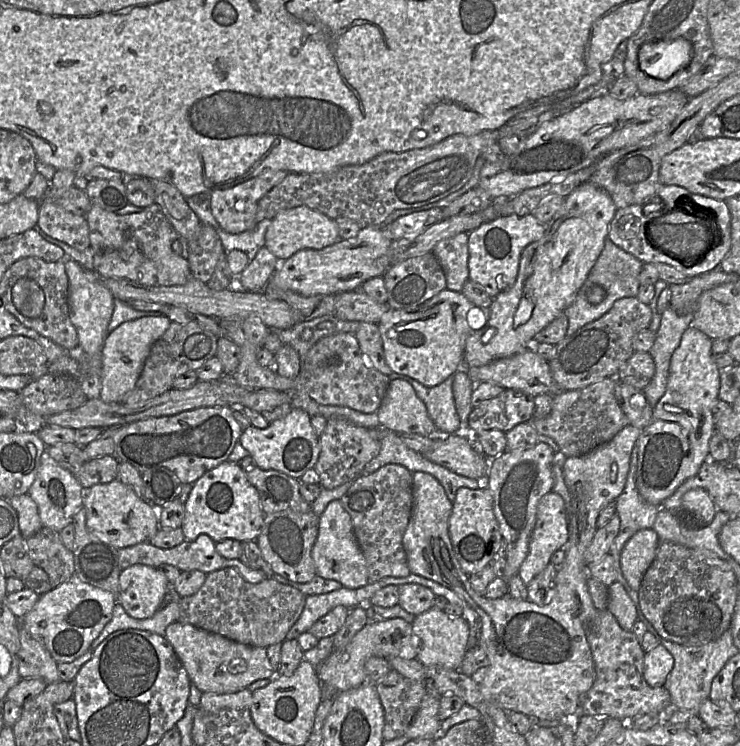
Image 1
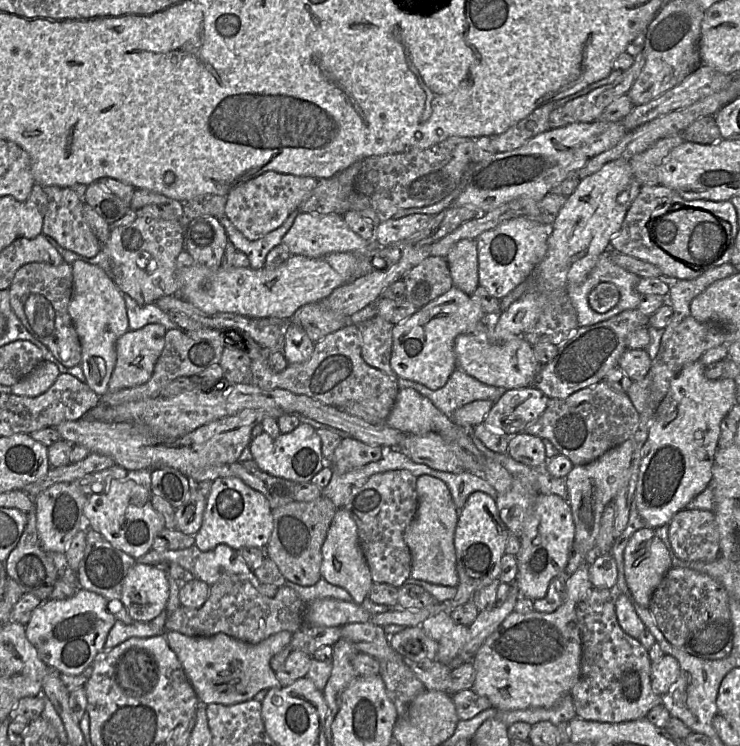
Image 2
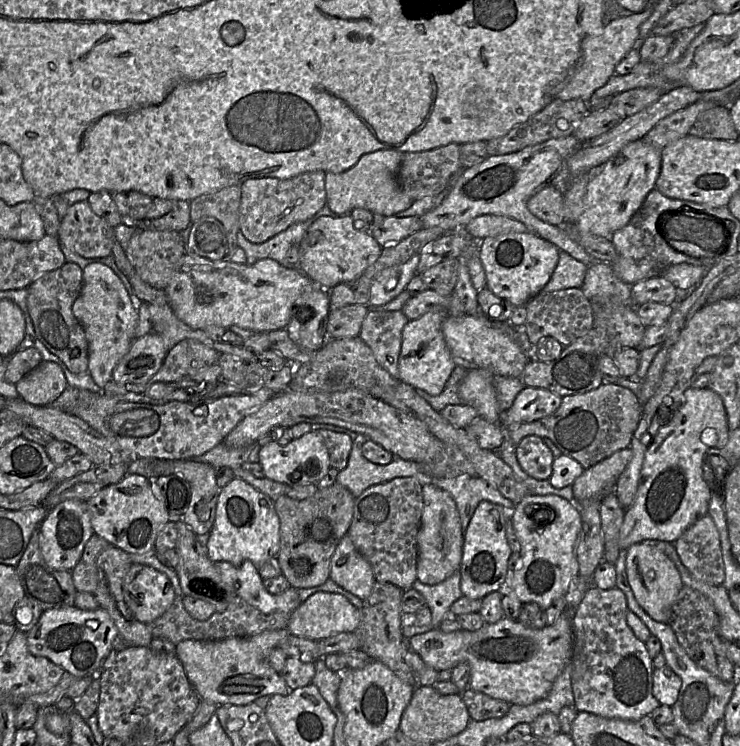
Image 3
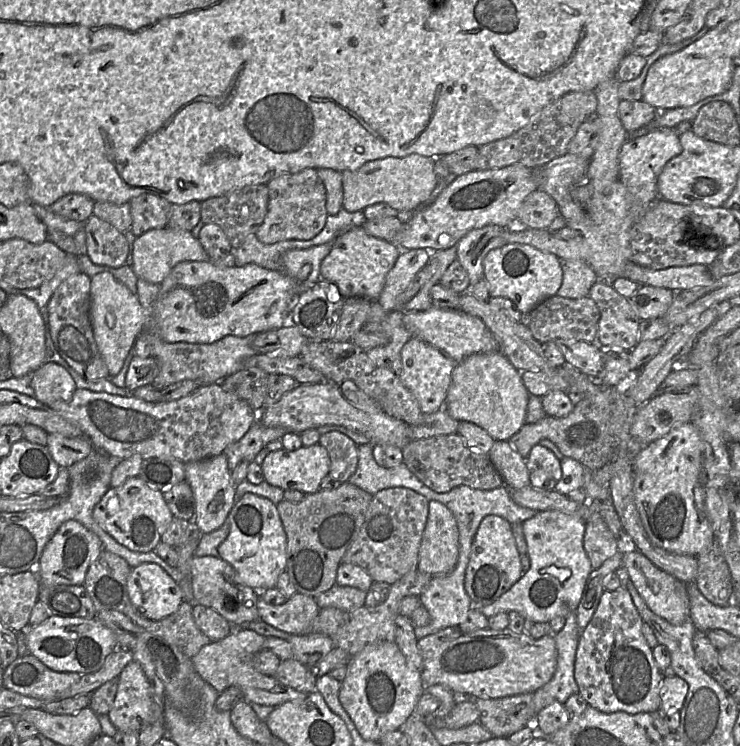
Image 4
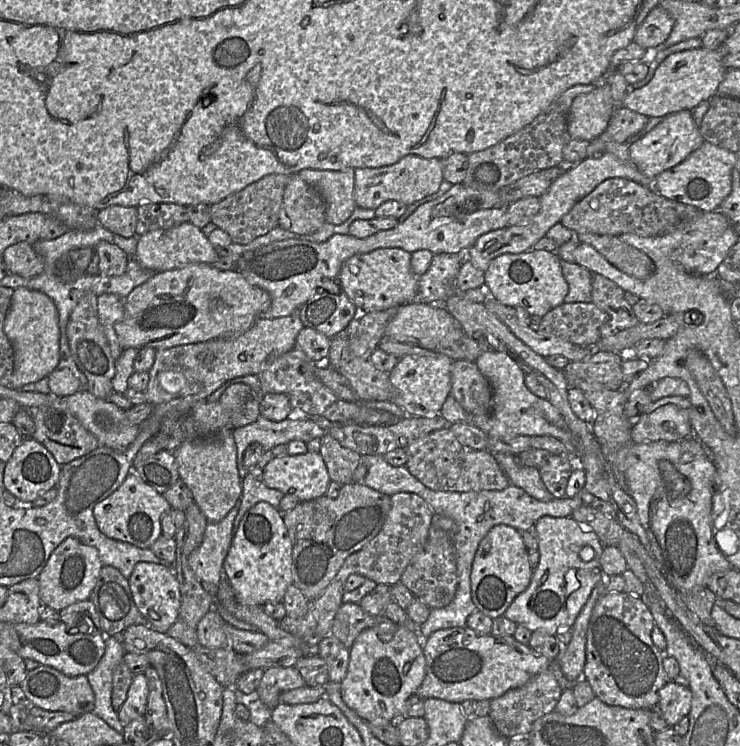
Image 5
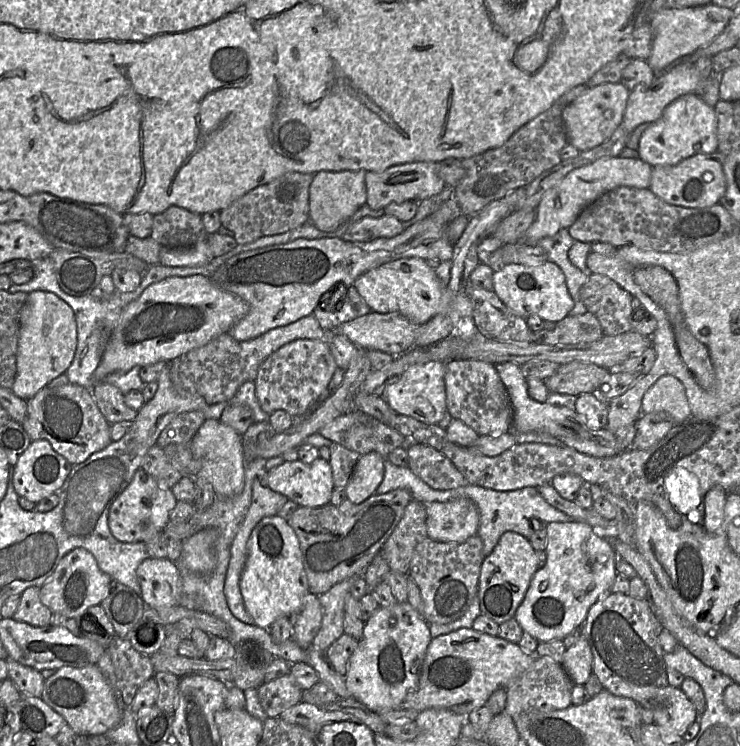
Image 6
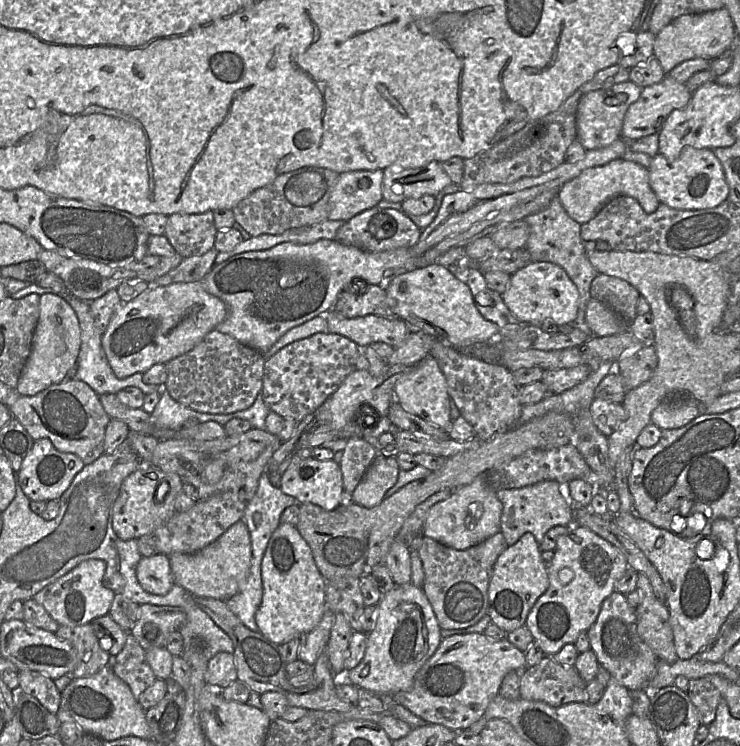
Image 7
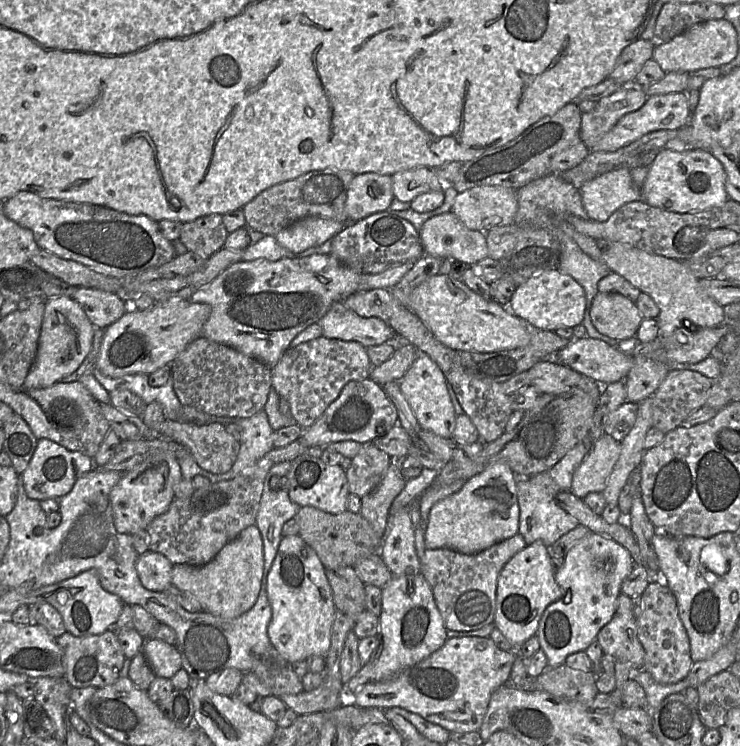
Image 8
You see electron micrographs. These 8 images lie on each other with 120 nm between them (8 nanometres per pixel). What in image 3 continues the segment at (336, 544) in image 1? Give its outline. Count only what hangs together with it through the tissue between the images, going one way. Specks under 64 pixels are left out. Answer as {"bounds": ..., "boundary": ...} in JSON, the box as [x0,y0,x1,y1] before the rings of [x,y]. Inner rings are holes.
{"bounds":[329,535,376,602],"boundary":[[[344,535],[331,558],[329,578],[366,602],[376,582],[370,563],[357,551],[349,535]]]}

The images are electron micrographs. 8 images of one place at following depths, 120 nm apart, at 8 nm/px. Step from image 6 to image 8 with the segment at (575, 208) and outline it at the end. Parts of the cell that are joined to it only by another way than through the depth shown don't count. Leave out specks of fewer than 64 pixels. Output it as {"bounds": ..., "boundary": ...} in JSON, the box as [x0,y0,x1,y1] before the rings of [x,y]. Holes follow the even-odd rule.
{"bounds":[578,165,643,221],"boundary":[[[625,165],[611,169],[585,181],[578,189],[588,219],[592,221],[606,221],[613,212],[624,204],[631,201],[643,200],[642,190],[637,188],[632,181],[631,168]]]}

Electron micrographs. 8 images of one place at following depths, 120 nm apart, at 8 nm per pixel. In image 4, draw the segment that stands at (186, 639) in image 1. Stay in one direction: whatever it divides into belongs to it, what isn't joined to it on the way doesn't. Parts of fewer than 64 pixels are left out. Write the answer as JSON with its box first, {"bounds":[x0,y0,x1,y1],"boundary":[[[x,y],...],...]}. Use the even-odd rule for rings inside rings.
{"bounds":[191,630,307,707],"boundary":[[[234,630],[222,640],[211,642],[200,649],[191,658],[197,674],[217,692],[221,693],[228,687],[238,687],[245,702],[275,707],[285,701],[303,699],[307,693],[288,687],[273,676],[265,675],[254,669],[253,656],[263,650],[265,637],[252,630]]]}

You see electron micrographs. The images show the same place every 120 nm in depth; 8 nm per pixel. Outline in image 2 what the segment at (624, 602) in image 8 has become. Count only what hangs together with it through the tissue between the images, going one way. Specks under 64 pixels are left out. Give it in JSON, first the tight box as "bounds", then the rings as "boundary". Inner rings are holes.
{"bounds":[571,588,664,723],"boundary":[[[595,588],[576,607],[577,624],[582,643],[581,672],[577,683],[571,690],[576,713],[586,721],[600,723],[620,723],[645,718],[648,712],[664,704],[664,697],[652,691],[650,683],[651,659],[648,650],[620,627],[615,611],[615,589]]]}

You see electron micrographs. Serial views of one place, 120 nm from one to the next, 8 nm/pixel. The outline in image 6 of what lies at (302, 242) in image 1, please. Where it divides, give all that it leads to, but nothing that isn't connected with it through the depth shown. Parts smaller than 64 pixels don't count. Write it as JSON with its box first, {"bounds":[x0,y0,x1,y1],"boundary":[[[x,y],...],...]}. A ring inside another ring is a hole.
{"bounds":[353,258,472,332],"boundary":[[[401,258],[381,265],[359,276],[353,286],[369,305],[372,312],[390,313],[397,312],[406,317],[410,322],[422,326],[437,314],[449,316],[455,325],[455,332],[461,329],[461,324],[471,322],[472,303],[466,293],[454,293],[446,285],[443,285],[432,266],[421,258]]]}

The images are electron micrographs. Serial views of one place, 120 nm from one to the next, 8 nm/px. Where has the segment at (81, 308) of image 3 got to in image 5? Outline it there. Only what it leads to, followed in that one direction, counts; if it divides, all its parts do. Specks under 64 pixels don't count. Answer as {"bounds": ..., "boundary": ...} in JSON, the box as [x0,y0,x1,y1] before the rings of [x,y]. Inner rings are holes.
{"bounds":[97,294,124,360],"boundary":[[[102,294],[97,297],[97,309],[99,322],[108,340],[111,354],[115,360],[118,360],[124,350],[119,343],[115,324],[124,316],[124,300],[115,294]]]}

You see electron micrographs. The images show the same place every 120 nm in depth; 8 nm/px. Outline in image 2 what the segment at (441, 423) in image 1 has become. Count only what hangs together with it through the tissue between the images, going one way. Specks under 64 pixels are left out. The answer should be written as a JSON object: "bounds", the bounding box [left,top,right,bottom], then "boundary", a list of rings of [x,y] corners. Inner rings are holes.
{"bounds":[396,367,506,417],"boundary":[[[458,367],[450,375],[447,383],[438,390],[404,378],[396,378],[400,388],[413,388],[428,398],[447,417],[453,412],[476,400],[496,402],[506,391],[504,388],[487,385],[466,374]]]}

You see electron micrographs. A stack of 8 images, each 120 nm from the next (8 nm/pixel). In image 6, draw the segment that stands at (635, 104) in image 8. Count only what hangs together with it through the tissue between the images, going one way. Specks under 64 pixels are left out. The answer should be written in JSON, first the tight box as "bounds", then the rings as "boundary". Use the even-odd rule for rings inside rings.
{"bounds":[562,81,630,152],"boundary":[[[620,81],[587,88],[562,112],[567,142],[580,152],[590,150],[605,142],[622,123],[629,94],[630,91]]]}

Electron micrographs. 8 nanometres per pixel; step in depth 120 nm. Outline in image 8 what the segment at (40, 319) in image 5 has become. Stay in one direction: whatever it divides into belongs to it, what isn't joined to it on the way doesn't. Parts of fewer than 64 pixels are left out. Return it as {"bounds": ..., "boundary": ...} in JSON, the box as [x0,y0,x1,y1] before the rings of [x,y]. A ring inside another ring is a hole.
{"bounds":[23,296,95,389],"boundary":[[[59,296],[46,299],[37,355],[23,386],[28,389],[46,388],[72,374],[90,352],[94,331],[95,326],[83,308],[71,297]]]}

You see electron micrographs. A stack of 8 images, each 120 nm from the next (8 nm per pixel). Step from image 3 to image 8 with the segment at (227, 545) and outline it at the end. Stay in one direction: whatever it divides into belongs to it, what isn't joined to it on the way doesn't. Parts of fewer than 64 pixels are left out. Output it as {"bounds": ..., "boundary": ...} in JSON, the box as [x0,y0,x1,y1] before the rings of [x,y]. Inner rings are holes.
{"bounds":[267,536,336,662],"boundary":[[[284,536],[267,576],[267,595],[272,610],[268,636],[272,645],[288,662],[306,661],[311,656],[325,658],[331,644],[331,629],[336,607],[326,569],[316,552],[299,536]]]}

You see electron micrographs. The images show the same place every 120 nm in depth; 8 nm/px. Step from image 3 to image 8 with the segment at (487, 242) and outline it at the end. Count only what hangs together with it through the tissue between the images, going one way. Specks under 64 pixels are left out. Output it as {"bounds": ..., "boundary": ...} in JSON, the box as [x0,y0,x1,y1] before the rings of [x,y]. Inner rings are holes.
{"bounds":[508,269,585,331],"boundary":[[[550,269],[517,286],[508,308],[530,328],[555,331],[562,327],[574,328],[580,325],[584,318],[585,304],[583,287],[571,276],[561,273],[558,269]]]}

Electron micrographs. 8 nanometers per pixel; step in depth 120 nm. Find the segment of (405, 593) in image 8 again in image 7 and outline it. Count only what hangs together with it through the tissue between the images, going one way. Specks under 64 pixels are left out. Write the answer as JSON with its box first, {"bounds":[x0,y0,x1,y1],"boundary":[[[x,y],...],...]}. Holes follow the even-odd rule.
{"bounds":[349,582,442,696],"boundary":[[[411,582],[403,585],[395,584],[389,592],[382,596],[376,606],[377,621],[373,630],[367,635],[364,657],[356,667],[349,670],[351,684],[360,690],[378,696],[408,691],[413,687],[418,670],[438,648],[442,640],[441,628],[423,589]]]}

